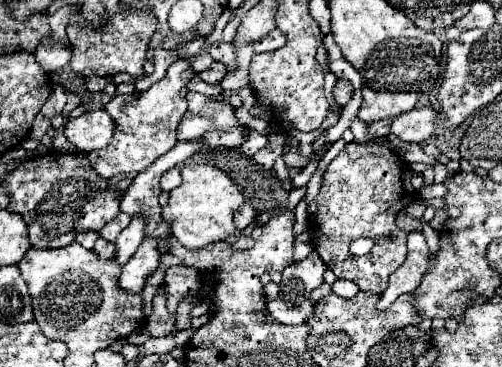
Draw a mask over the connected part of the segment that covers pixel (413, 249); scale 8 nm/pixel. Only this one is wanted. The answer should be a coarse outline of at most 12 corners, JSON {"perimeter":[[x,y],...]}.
{"perimeter":[[408,233],[408,257],[390,275],[376,307],[384,311],[420,285],[430,261],[424,235]]}

